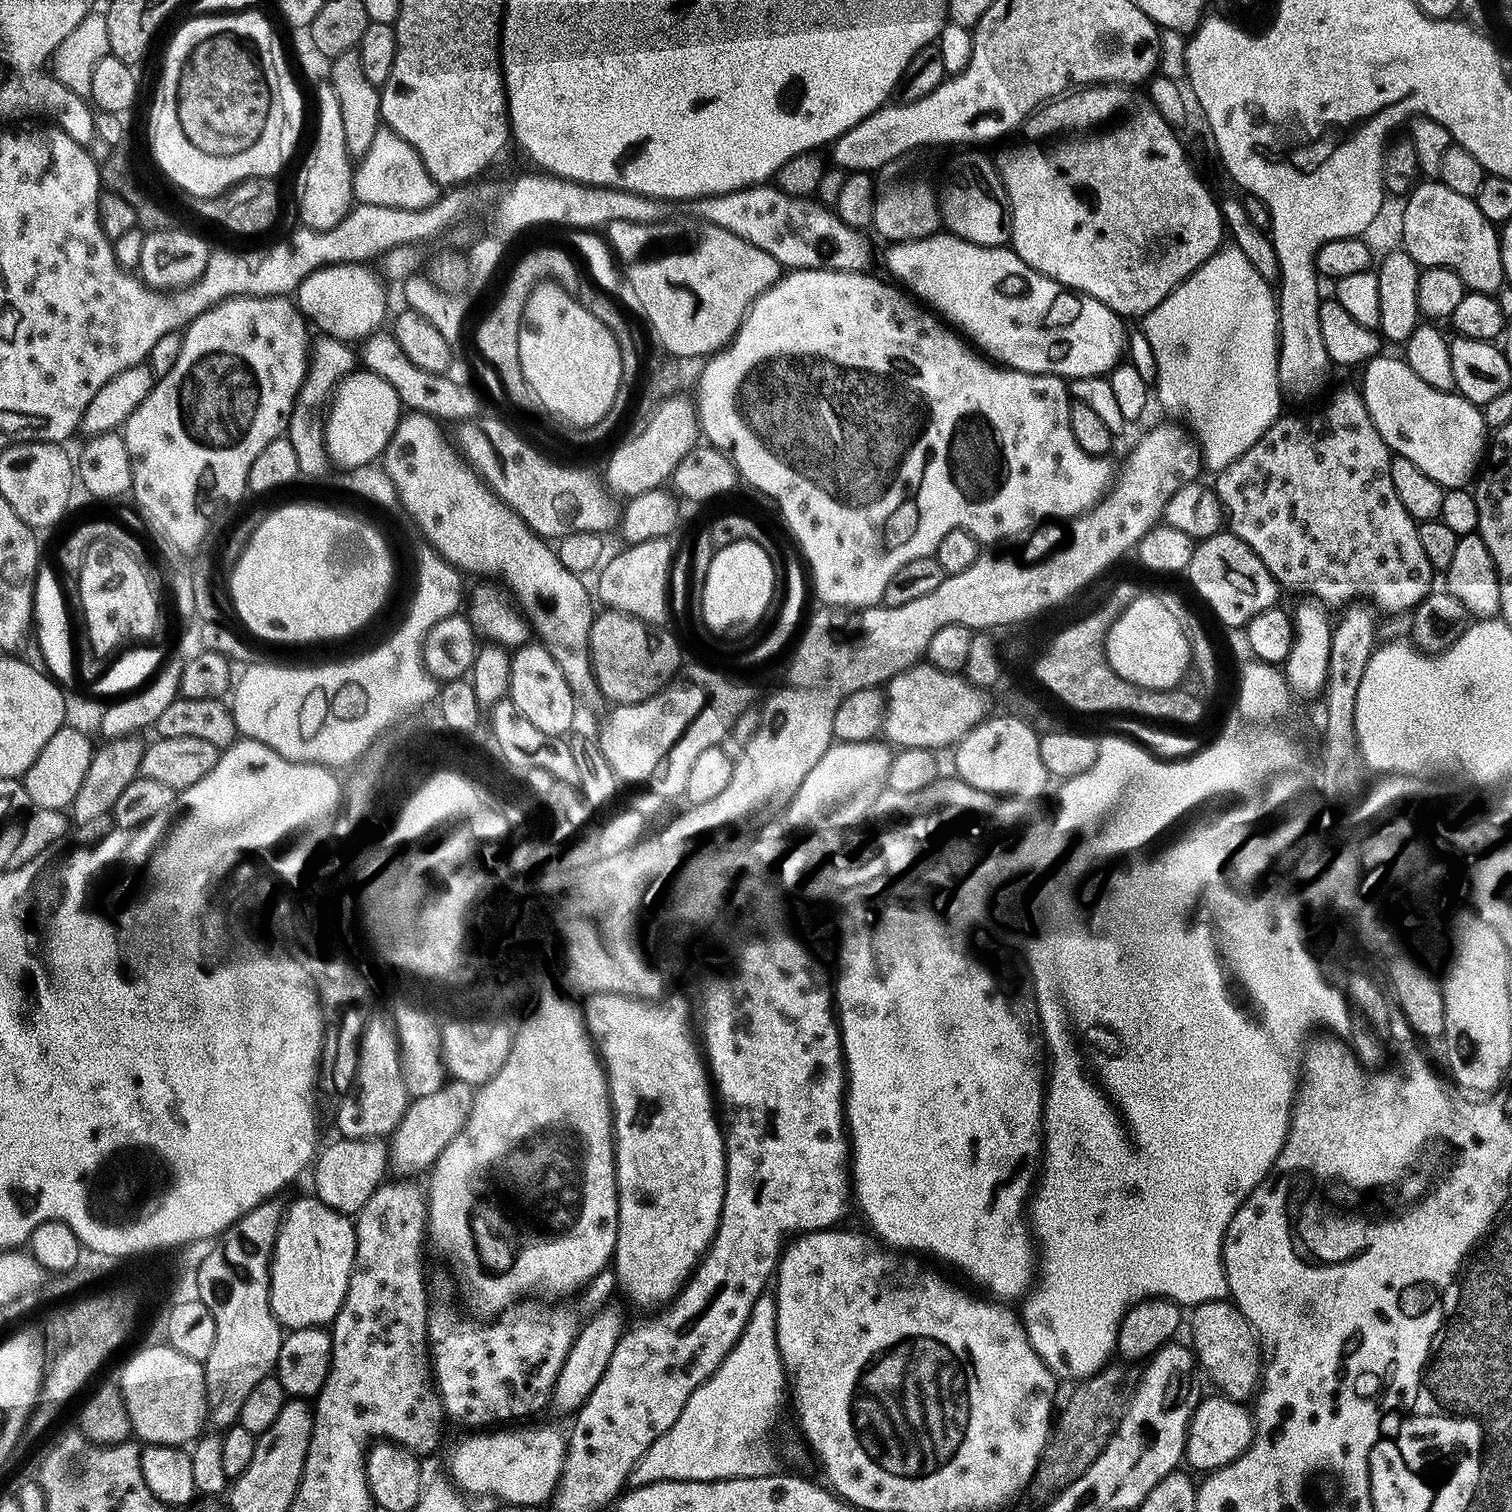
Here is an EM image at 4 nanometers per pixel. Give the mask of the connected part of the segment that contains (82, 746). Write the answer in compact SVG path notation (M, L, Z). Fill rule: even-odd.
M65 726L56 731L54 738L50 738L46 746L42 746L38 758L34 758L22 777L29 805L33 809L64 810L74 802L76 793L81 789L82 778L90 767L94 751L94 744L91 742L88 734Z

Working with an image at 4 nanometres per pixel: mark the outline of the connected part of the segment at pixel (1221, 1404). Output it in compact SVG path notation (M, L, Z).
M1219 1394L1205 1395L1192 1421L1188 1423L1188 1441L1184 1444L1184 1454L1187 1463L1192 1463L1196 1468L1215 1470L1233 1464L1247 1448L1252 1447L1252 1433L1254 1431L1254 1416L1248 1412L1243 1403L1230 1400L1227 1396Z

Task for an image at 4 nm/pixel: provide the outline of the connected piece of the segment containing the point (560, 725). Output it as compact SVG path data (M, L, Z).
M529 642L511 655L509 699L538 730L551 736L565 737L576 716L578 702L566 682L565 675L548 649L538 642Z

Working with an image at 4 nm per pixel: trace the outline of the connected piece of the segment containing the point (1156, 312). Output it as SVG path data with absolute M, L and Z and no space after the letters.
M1235 246L1221 247L1220 251L1212 255L1202 267L1194 270L1194 274L1186 277L1161 304L1154 306L1154 310L1150 310L1147 316L1143 317L1142 330L1146 334L1146 338L1150 338L1150 359L1156 363L1154 400L1155 402L1157 400L1170 415L1184 416L1185 421L1183 420L1183 423L1190 429L1191 435L1199 447L1205 469L1219 470L1230 466L1243 452L1250 450L1250 446L1254 446L1254 442L1258 442L1258 438L1262 438L1264 431L1281 415L1280 400L1282 401L1282 393L1280 391L1280 379L1278 378L1278 362L1280 361L1278 300L1274 295L1273 285L1264 280L1262 274L1258 274L1258 270L1254 270L1254 266L1250 266L1246 254L1242 254L1240 248Z

